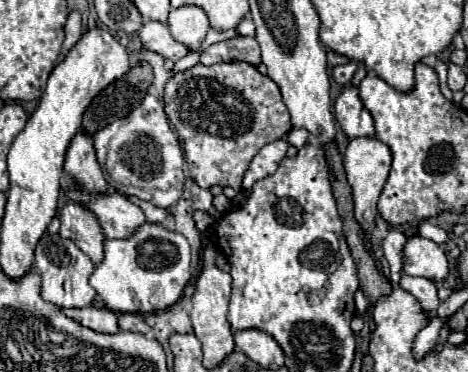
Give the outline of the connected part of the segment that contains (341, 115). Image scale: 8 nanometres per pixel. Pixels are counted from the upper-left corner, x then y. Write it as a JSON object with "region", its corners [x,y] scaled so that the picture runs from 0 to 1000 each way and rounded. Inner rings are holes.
{"region":[[[737,231],[716,274],[716,323],[733,344],[737,366],[750,371],[797,371],[797,317],[771,280],[759,231]]]}

